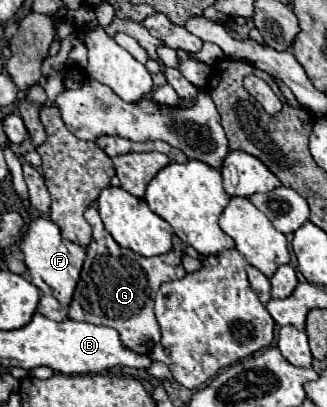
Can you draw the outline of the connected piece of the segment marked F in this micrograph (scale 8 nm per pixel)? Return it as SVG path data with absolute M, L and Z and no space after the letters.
M45 217L33 219L23 235L21 251L25 253L25 265L27 265L27 277L31 283L41 289L41 293L53 295L61 305L69 305L75 285L79 281L79 273L85 261L85 249L61 235L61 229Z

